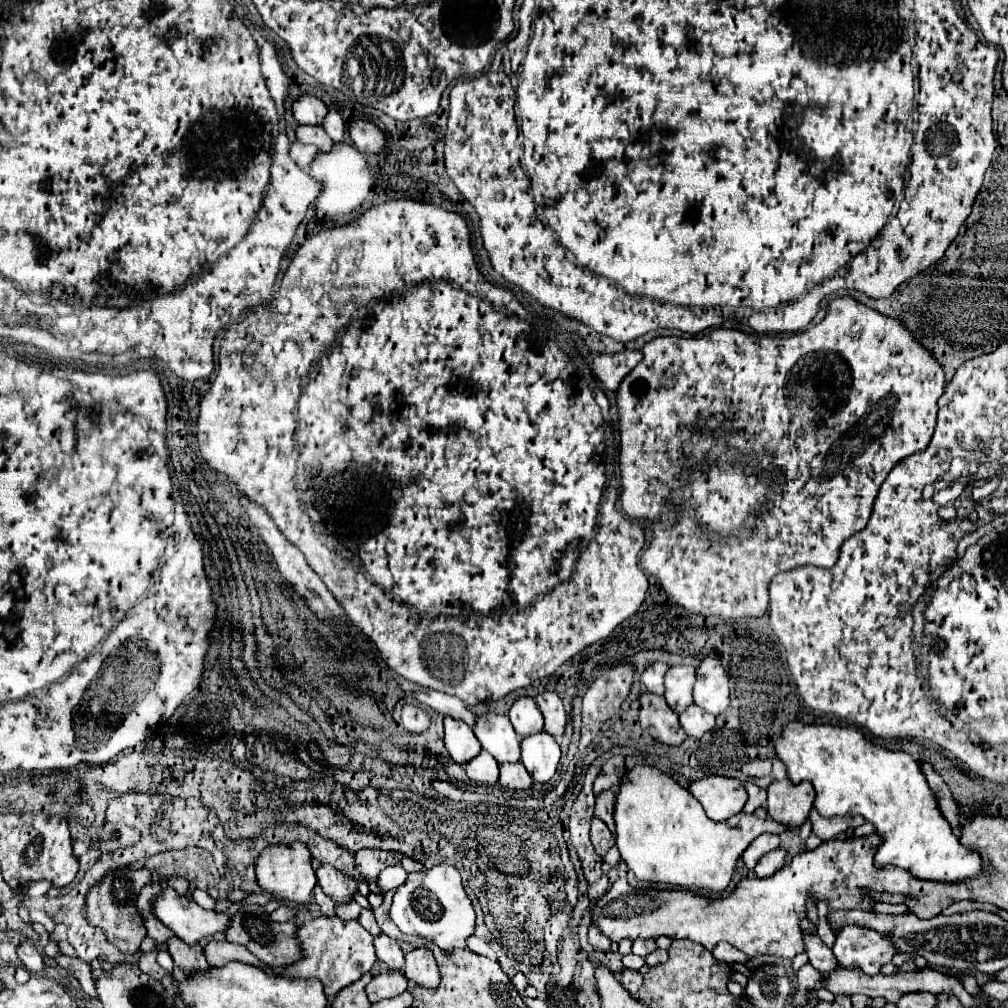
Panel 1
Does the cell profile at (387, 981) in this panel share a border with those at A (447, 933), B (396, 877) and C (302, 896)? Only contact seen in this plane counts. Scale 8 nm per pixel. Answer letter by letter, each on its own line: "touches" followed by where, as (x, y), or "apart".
A: apart
B: apart
C: apart

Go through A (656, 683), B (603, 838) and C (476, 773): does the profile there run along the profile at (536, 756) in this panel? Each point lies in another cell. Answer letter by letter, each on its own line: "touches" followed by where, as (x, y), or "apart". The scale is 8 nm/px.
A: apart
B: apart
C: apart

